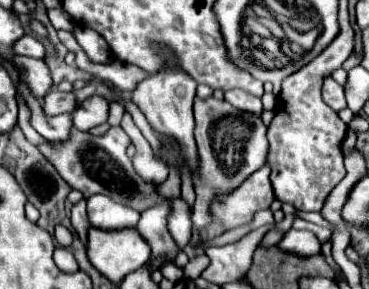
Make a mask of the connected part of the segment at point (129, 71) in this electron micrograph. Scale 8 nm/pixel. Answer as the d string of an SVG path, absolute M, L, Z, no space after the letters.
M58 30L58 38L64 46L75 54L75 64L84 70L84 72L90 72L94 78L100 78L100 80L110 80L114 86L118 86L120 90L128 90L132 92L136 88L136 84L146 76L144 70L140 70L138 66L134 64L124 64L120 60L112 60L108 64L94 64L86 58L85 52L82 52L82 48L76 44L74 36L66 30Z

